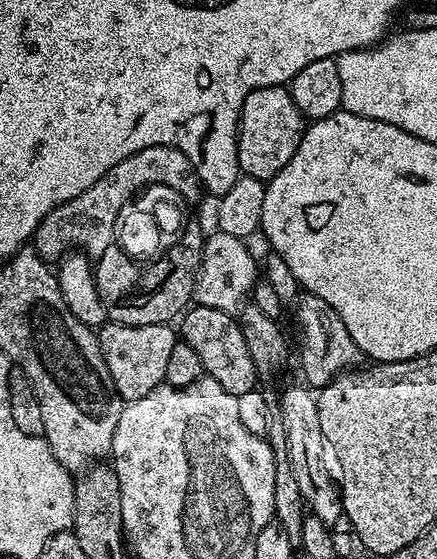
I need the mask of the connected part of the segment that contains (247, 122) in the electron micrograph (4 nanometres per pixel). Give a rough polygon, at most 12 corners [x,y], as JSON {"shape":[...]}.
{"shape":[[285,86],[252,90],[237,121],[244,177],[295,156],[307,120]]}

